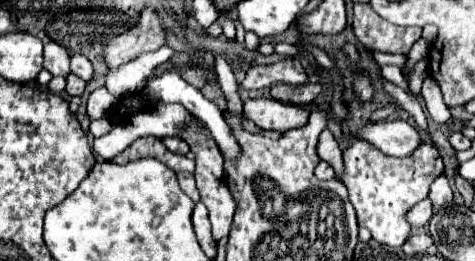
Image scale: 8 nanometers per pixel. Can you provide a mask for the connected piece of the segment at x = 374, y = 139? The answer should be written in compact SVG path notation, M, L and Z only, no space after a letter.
M378 121L358 131L358 137L392 157L406 157L422 145L420 131L408 121Z

